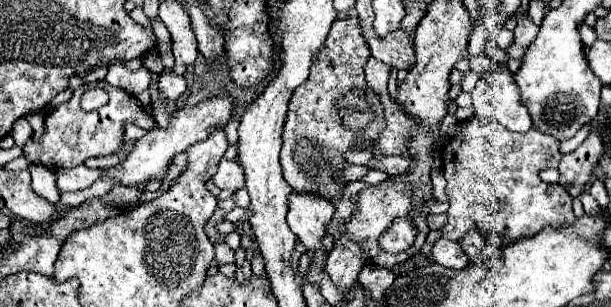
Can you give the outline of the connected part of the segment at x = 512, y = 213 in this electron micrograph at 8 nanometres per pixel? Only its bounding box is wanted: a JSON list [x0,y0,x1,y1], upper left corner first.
[441,116,575,242]

